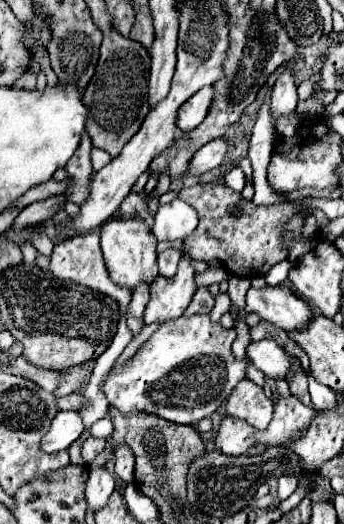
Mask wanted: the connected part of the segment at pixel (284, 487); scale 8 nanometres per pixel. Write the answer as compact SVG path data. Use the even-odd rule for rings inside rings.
M282 475L278 480L278 500L286 500L298 487L298 479L295 476Z

